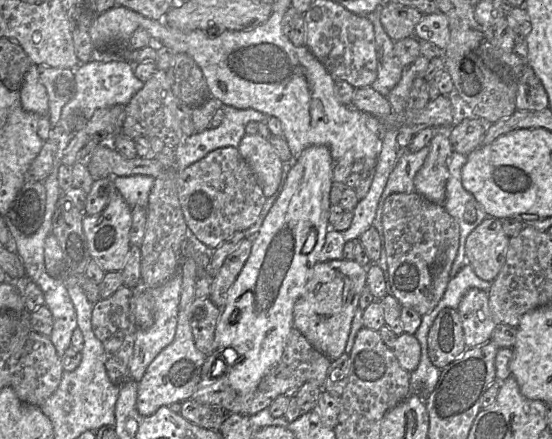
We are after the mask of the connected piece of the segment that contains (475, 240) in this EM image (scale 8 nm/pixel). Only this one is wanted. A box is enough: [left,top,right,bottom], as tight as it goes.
[465,216,509,280]

